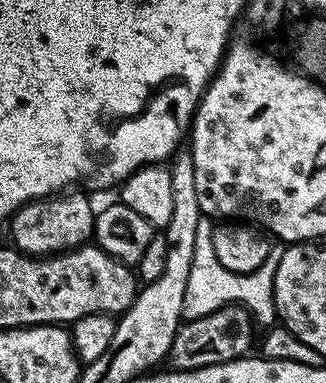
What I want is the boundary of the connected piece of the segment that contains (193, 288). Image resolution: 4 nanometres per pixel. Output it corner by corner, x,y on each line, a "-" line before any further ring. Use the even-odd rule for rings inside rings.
208,219
199,222
199,234
195,234
195,258
191,266
191,278
187,278
187,294
183,294
183,317
185,320
203,318
228,304
239,304
246,308
258,325
269,326
277,320
273,307
273,279
275,267
264,266
249,275
232,273
219,264
212,244
214,225

